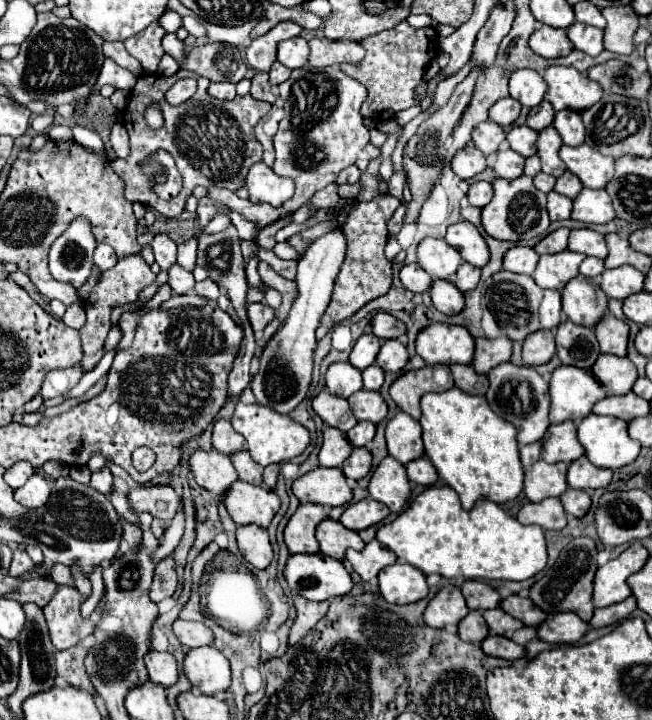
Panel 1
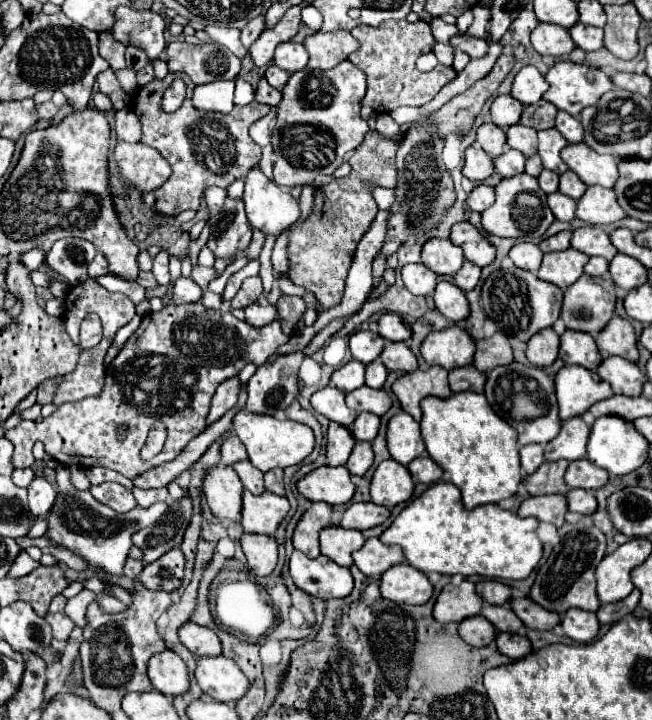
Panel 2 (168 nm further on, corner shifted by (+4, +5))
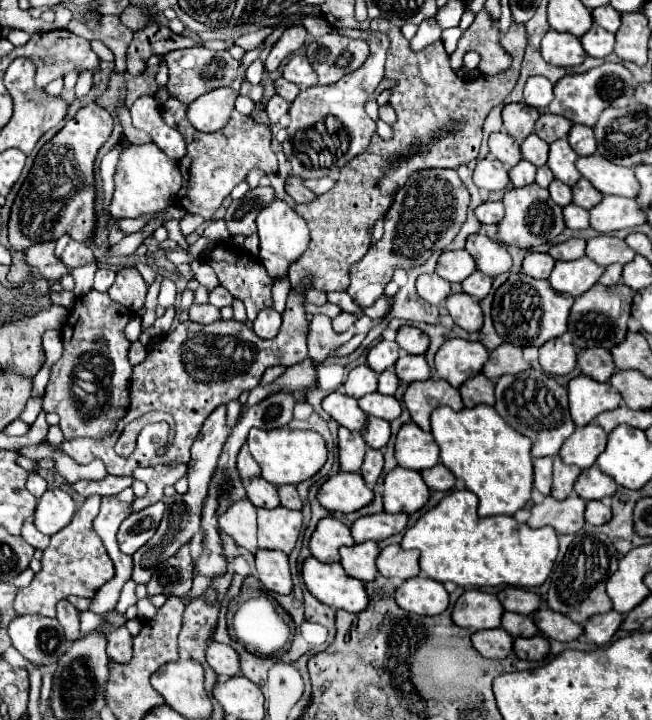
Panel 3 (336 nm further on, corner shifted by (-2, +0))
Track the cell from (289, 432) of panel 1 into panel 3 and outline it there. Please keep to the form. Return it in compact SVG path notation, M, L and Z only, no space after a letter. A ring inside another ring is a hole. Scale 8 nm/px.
M289 427L283 429L251 429L247 445L251 449L253 459L261 467L261 477L275 487L281 485L299 485L301 481L311 479L319 473L319 469L327 461L327 447L319 433L315 431L293 431Z

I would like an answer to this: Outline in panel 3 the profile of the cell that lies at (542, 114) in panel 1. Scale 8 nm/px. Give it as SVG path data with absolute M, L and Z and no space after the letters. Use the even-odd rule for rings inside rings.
M543 113L539 117L539 121L535 123L535 133L547 141L547 143L553 143L557 139L563 139L569 135L569 129L573 127L571 121L567 121L565 117L559 117L559 115L551 115L551 113Z

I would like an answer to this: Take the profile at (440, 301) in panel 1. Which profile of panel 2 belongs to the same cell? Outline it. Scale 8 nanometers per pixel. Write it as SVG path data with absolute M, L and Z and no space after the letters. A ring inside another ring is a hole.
M447 280L437 282L433 300L435 300L435 308L451 322L459 322L469 316L469 302L463 290L457 288L453 282Z

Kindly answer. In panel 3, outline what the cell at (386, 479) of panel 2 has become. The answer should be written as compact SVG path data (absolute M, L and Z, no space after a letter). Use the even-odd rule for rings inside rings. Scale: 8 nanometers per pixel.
M395 467L383 485L383 501L387 513L415 513L427 505L431 497L429 487L413 469Z

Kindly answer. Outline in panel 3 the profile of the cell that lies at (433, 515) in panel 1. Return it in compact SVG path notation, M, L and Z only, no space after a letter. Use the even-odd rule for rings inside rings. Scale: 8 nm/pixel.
M453 491L443 501L427 511L413 527L409 527L403 535L403 549L421 551L421 573L439 583L453 581L459 587L495 587L495 585L511 585L511 587L539 587L547 581L553 563L559 553L557 531L551 527L531 529L529 525L519 525L509 515L497 517L479 517L477 515L479 499L471 491Z

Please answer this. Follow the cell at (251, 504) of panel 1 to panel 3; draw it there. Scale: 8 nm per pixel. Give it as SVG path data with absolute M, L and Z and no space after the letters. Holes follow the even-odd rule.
M285 507L275 509L257 509L259 515L259 547L261 549L279 549L291 553L295 549L303 515L301 511L291 511Z

